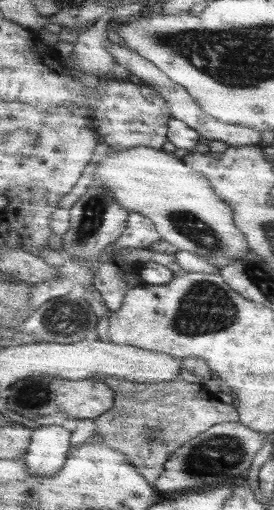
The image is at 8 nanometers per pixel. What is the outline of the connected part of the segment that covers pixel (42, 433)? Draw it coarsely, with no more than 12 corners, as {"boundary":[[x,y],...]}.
{"boundary":[[65,425],[35,427],[25,455],[37,475],[63,471],[73,449]]}

